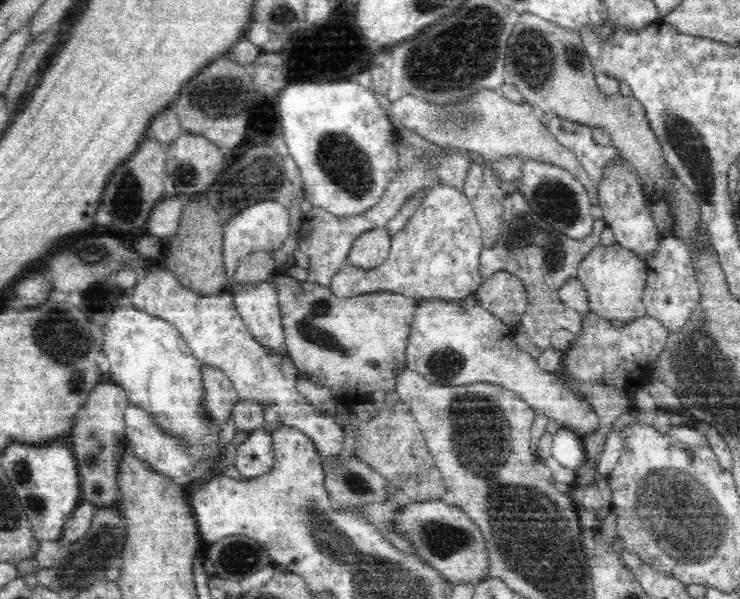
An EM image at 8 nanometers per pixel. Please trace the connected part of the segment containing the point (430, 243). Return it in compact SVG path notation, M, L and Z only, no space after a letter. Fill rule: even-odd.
M420 171L397 177L376 205L355 217L336 217L316 206L304 212L298 245L309 258L314 282L329 286L334 294L344 298L372 290L395 290L408 296L444 300L471 295L478 286L478 258L483 247L480 227L465 194L450 186L436 187L414 211L406 226L392 235L389 255L384 262L362 268L349 260L356 238L367 230L385 226L404 198L422 182L426 182L426 177Z

